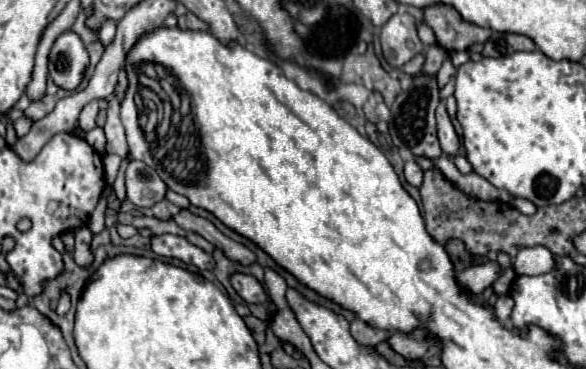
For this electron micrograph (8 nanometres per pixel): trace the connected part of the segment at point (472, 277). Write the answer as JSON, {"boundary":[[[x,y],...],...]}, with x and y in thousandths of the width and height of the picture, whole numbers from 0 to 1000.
{"boundary":[[[829,710],[823,721],[805,721],[805,726],[792,732],[792,737],[785,737],[782,764],[792,780],[799,780],[809,802],[819,802],[823,786],[829,775],[836,775],[850,753],[850,743],[853,743],[850,715],[846,710]]]}

